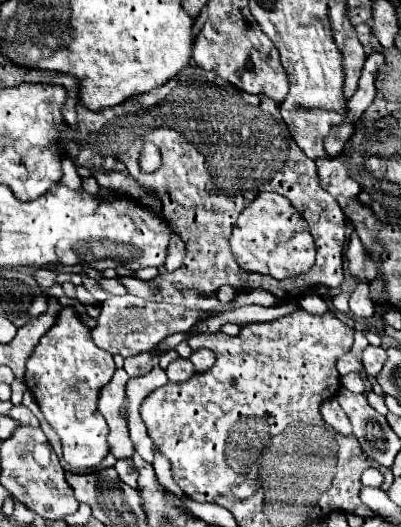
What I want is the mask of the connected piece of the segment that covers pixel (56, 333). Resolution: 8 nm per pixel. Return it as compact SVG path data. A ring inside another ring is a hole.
M62 307L56 323L40 339L38 347L26 361L26 385L32 391L46 421L62 441L64 459L74 469L90 469L108 455L108 425L98 411L100 389L116 371L114 359L98 349L90 339L90 329L74 315L72 307Z

